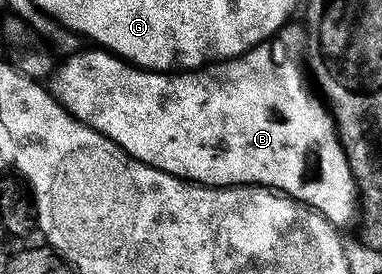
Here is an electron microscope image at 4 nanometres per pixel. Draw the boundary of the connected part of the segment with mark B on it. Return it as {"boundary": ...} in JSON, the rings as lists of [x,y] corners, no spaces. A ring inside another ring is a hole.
{"boundary":[[[287,22],[270,37],[268,42],[258,44],[255,48],[250,48],[238,56],[231,56],[229,60],[211,62],[193,70],[151,72],[145,68],[135,67],[130,61],[115,56],[112,52],[82,50],[75,55],[69,55],[57,65],[56,75],[53,77],[55,85],[53,84],[52,91],[58,103],[70,115],[87,124],[88,127],[95,128],[97,132],[104,134],[112,142],[116,142],[129,156],[134,156],[141,164],[158,168],[161,172],[167,172],[173,176],[179,176],[180,179],[189,180],[192,184],[204,184],[212,188],[261,186],[277,190],[297,200],[299,204],[304,204],[307,208],[319,212],[325,220],[331,219],[345,223],[345,220],[348,220],[353,212],[353,188],[350,188],[350,177],[347,176],[342,154],[338,151],[338,145],[334,143],[334,136],[331,136],[330,124],[327,123],[326,116],[323,116],[321,108],[311,99],[310,93],[306,91],[306,85],[303,84],[304,71],[300,65],[304,63],[305,49],[302,32]]]}

